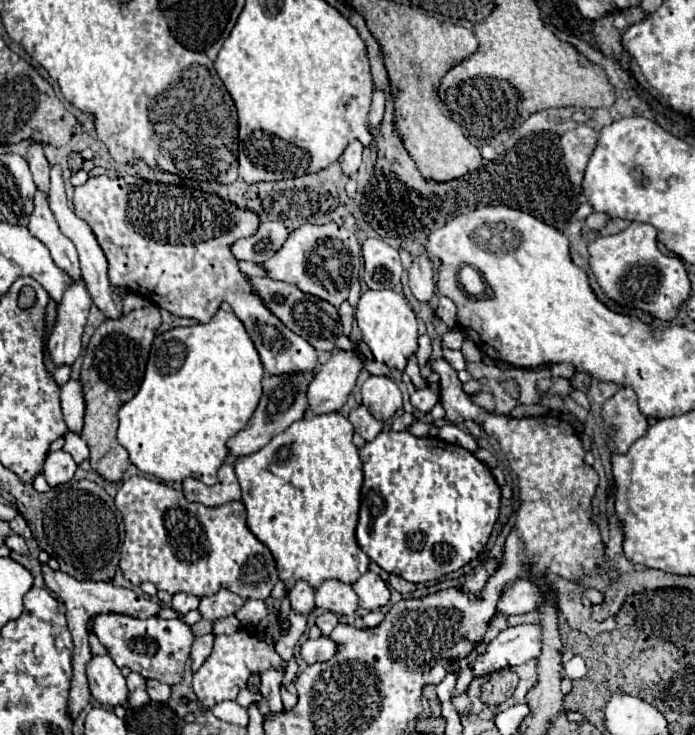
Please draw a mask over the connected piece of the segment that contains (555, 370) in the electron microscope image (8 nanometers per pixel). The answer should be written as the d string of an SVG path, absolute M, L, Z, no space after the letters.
M558 363L558 365L552 365L552 367L550 367L550 373L552 373L552 377L570 379L570 377L574 375L574 367L568 365L568 363Z

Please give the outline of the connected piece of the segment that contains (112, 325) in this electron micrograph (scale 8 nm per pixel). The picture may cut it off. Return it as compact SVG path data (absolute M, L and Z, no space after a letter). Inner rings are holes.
M156 305L134 309L130 315L122 319L106 319L92 335L84 365L82 365L82 387L84 387L84 401L86 401L86 415L84 415L84 431L82 439L90 447L90 465L96 469L106 481L120 481L124 471L128 469L128 453L116 441L118 429L118 409L122 403L130 401L144 379L146 361L150 353L150 345L156 337L158 327L162 325L160 309Z

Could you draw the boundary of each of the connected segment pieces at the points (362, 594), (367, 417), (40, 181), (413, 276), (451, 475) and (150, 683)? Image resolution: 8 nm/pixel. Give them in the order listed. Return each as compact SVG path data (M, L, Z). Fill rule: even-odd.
M366 571L354 585L354 591L358 595L358 605L368 611L382 609L390 601L390 589L386 581L380 579L380 575Z
M364 405L352 409L350 415L348 415L348 419L350 419L350 423L354 425L354 431L356 431L360 437L364 437L366 441L374 439L374 437L384 429L384 421L374 419Z
M30 139L30 149L28 149L28 163L30 163L30 171L34 175L34 183L38 185L38 189L42 189L44 193L48 193L48 159L44 155L44 147L42 143L38 143L36 139Z
M418 255L412 259L412 267L408 271L408 283L412 289L412 295L418 301L428 303L434 295L434 265L428 255Z
M382 431L360 449L360 459L364 465L364 485L356 541L372 561L406 581L426 583L460 571L478 559L498 519L502 497L486 463L460 445L446 443L438 437L414 437L408 431Z
M148 679L146 681L146 691L148 691L148 695L150 695L152 701L164 703L170 697L170 685L160 683L160 681L154 681L154 679Z

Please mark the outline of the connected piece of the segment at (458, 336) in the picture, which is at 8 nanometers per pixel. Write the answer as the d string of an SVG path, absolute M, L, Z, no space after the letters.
M450 329L448 333L442 335L442 343L450 349L460 349L462 341L464 341L464 333L460 329Z

